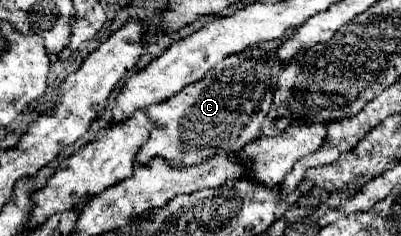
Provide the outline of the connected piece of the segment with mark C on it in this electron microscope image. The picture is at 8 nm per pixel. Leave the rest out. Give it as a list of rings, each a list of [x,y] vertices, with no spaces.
[[[248,49],[222,59],[204,79],[184,87],[176,97],[146,107],[154,123],[148,141],[138,149],[136,163],[148,165],[150,159],[162,157],[170,167],[198,165],[218,153],[234,153],[260,137],[260,125],[272,105],[276,77],[284,65],[274,51]]]

